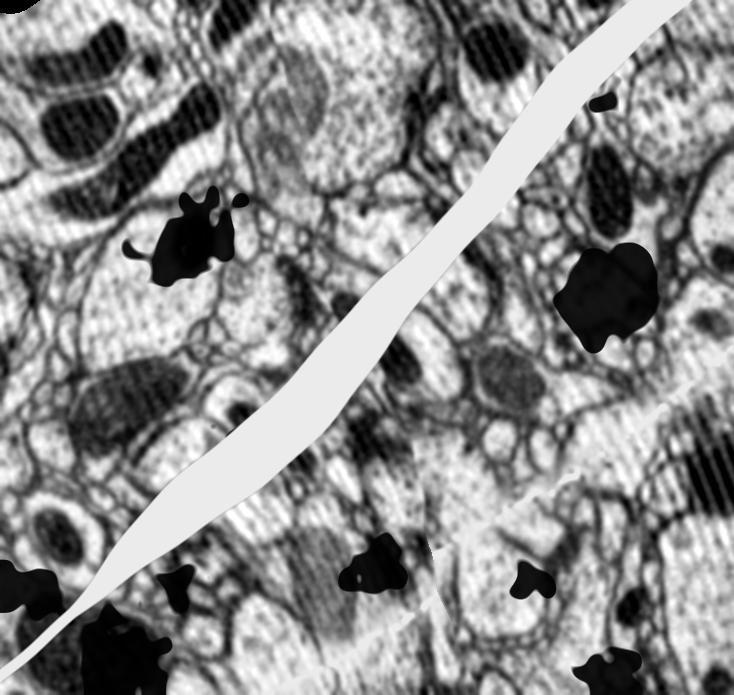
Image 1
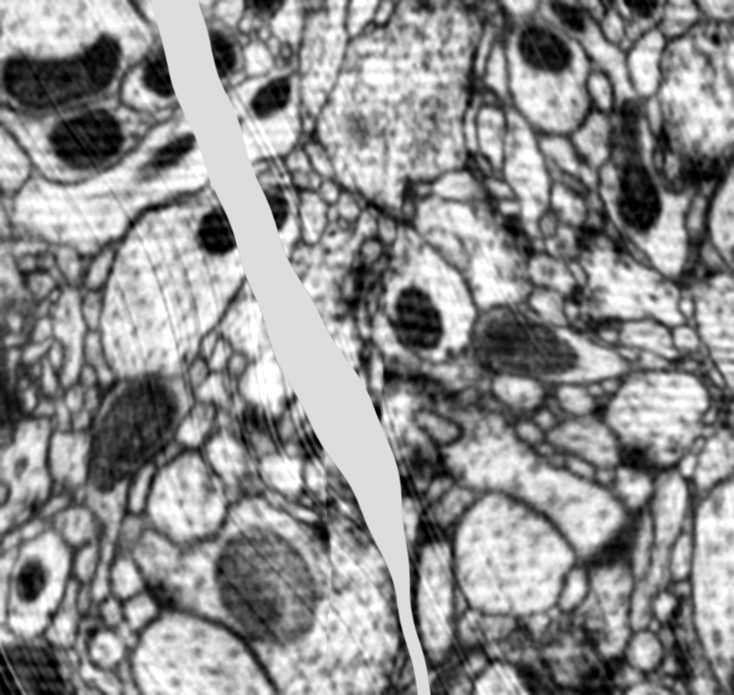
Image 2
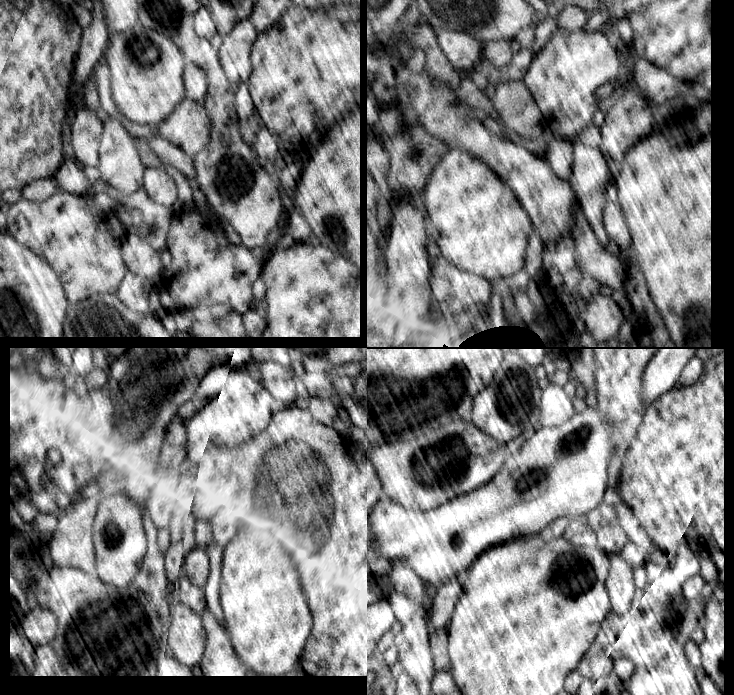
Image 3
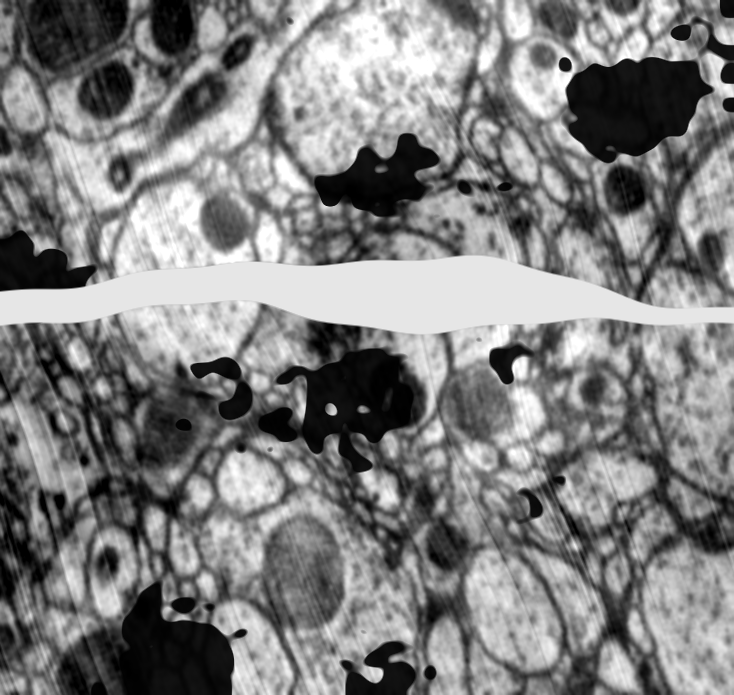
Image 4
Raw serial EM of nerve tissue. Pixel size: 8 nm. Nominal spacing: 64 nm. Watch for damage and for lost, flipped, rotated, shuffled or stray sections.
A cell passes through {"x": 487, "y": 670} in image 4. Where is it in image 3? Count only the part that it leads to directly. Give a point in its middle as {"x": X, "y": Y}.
{"x": 454, "y": 291}

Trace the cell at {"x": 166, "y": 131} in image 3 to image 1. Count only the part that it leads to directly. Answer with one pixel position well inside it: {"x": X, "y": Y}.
{"x": 566, "y": 171}

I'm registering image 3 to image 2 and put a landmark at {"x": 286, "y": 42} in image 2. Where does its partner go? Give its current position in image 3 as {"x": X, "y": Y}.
{"x": 580, "y": 392}

